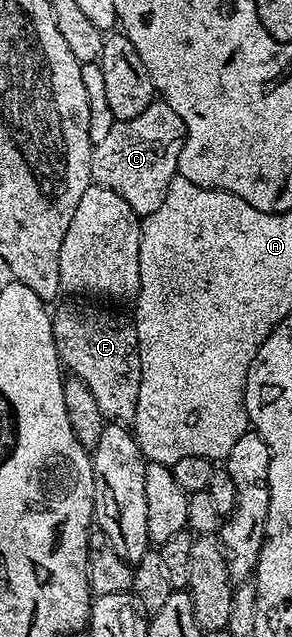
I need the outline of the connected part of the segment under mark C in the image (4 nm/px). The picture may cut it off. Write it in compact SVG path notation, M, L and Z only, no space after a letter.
M155 100L140 116L132 120L115 121L112 132L99 146L93 147L91 179L97 185L116 192L132 208L132 212L145 216L156 212L168 196L168 184L178 174L178 157L182 151L182 140L186 137L184 120L172 112L167 102Z

